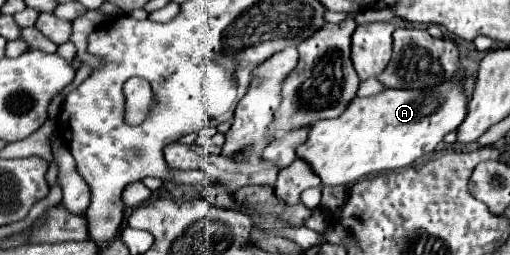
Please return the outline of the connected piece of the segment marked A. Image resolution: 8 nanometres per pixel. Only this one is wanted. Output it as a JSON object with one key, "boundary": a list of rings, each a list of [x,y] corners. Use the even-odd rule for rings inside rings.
{"boundary":[[[447,81],[431,89],[387,89],[379,95],[353,99],[353,103],[349,103],[349,107],[337,119],[325,119],[321,123],[315,123],[309,129],[307,141],[301,143],[295,153],[321,177],[323,185],[353,185],[367,175],[403,169],[413,165],[421,155],[433,153],[435,147],[443,141],[443,137],[463,123],[465,115],[467,97],[463,95],[461,83]]]}

